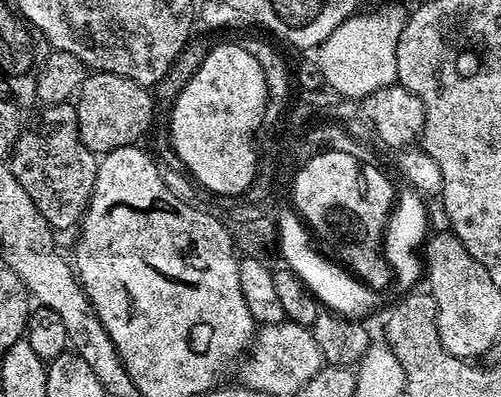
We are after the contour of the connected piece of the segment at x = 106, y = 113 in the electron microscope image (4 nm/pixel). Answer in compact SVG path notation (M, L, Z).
M89 73L74 98L74 105L82 144L86 144L86 148L97 156L123 146L137 145L141 141L139 138L151 128L154 119L153 95L134 80L117 74Z

